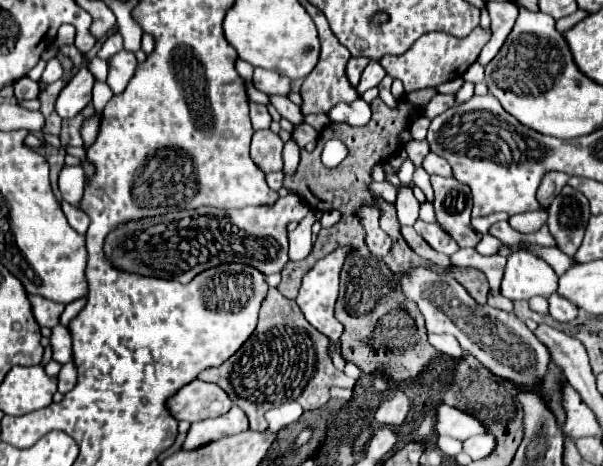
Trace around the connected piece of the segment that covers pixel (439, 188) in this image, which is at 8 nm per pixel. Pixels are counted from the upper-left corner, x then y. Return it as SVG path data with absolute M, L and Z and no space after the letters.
M431 177L435 191L433 207L437 223L459 243L459 247L475 247L481 235L471 227L471 191L457 179Z

